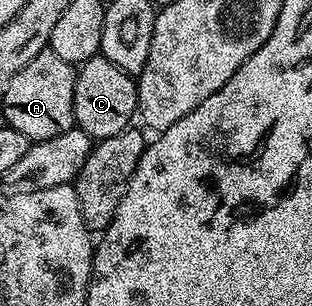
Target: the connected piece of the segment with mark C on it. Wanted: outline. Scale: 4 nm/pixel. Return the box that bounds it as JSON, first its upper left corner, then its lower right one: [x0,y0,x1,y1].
[73,55,137,141]

